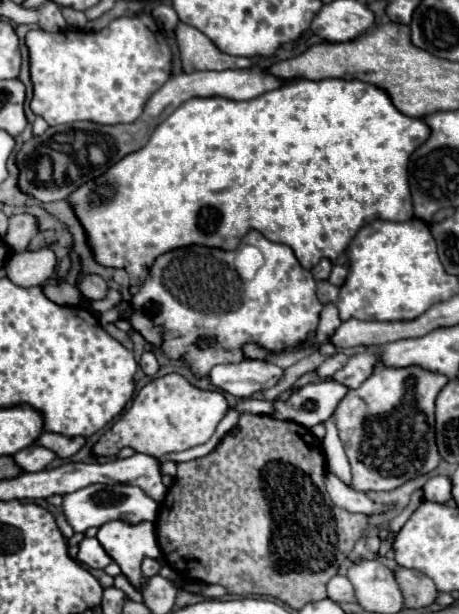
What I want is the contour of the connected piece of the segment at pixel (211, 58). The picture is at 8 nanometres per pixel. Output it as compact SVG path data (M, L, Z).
M179 23L175 29L177 35L177 45L181 53L181 63L183 71L225 71L229 67L245 69L251 67L253 61L245 57L231 57L221 53L209 37L205 37L201 31L197 31L191 25Z

